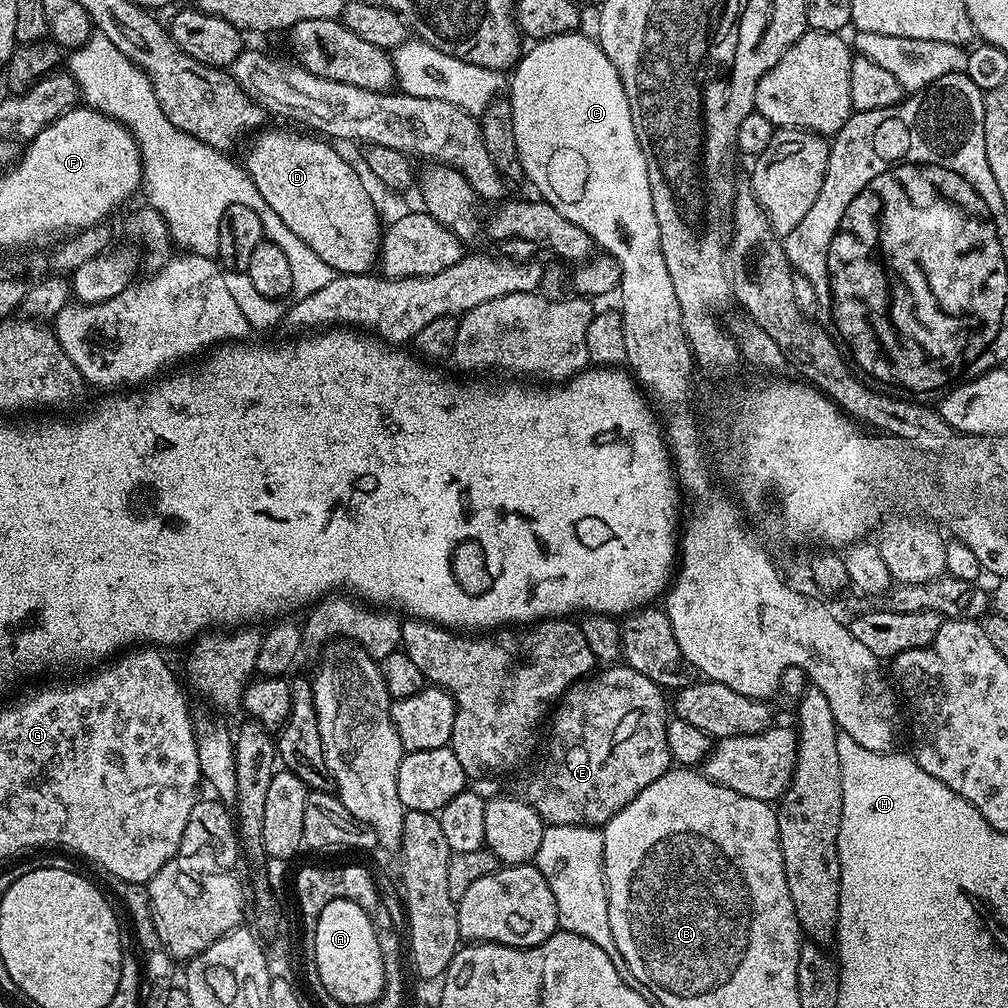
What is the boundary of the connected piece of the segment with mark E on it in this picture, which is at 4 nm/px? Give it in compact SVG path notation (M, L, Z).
M608 666L600 671L570 685L555 705L555 708L557 707L556 717L552 720L552 737L548 740L548 753L544 756L544 769L529 782L528 793L526 793L528 803L534 806L534 810L542 817L545 825L587 824L589 826L603 826L610 818L614 818L614 814L618 814L618 810L625 808L639 792L646 790L646 786L650 786L650 782L662 778L662 774L673 767L674 761L670 754L670 746L666 746L666 726L670 719L670 704L669 701L668 704L664 701L665 689L650 678L646 678L646 674L638 674L638 670L627 666Z

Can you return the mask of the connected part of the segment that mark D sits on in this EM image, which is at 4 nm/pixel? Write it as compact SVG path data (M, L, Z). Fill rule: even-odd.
M268 126L251 137L252 145L244 160L242 159L242 166L248 172L248 177L258 187L266 204L278 214L278 218L282 218L290 226L290 230L294 230L336 274L349 276L371 273L378 264L382 235L382 223L380 224L380 216L376 213L376 204L372 201L371 194L364 189L359 174L331 148L333 145L327 139L317 138L300 130L292 131L296 132Z

